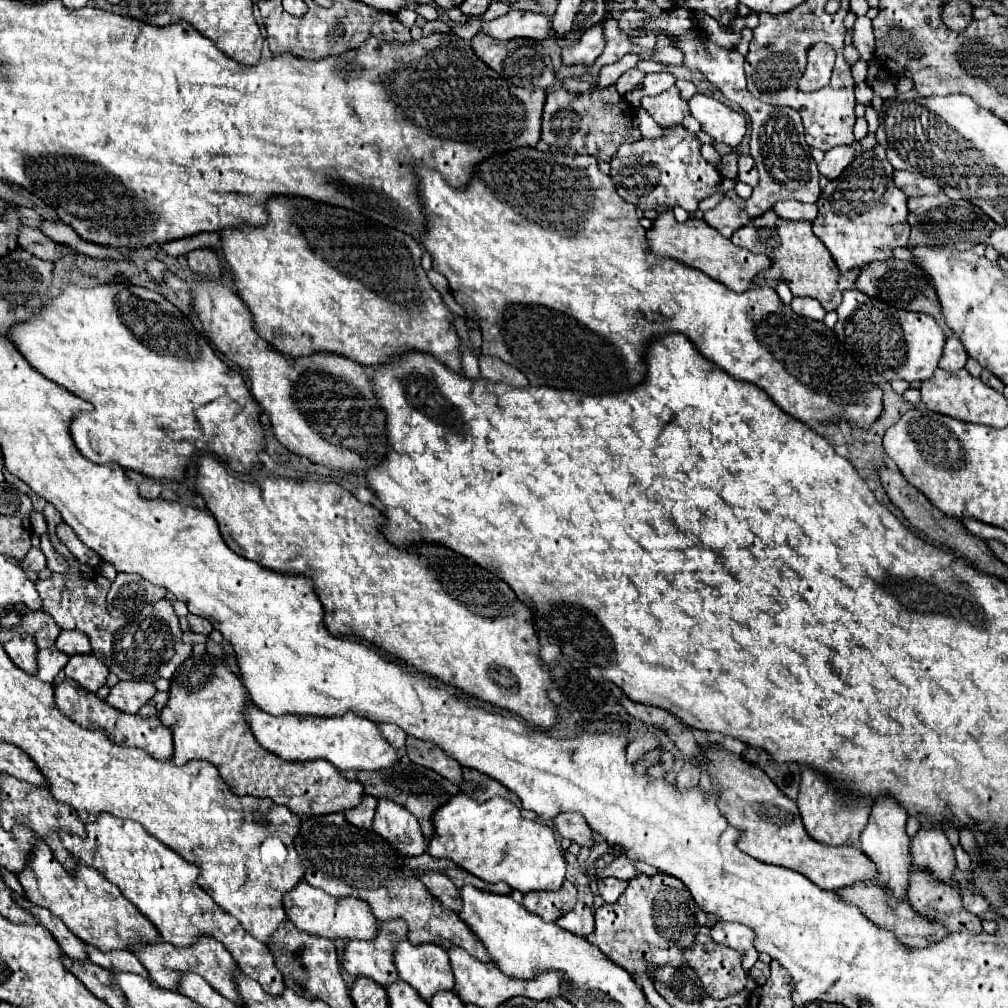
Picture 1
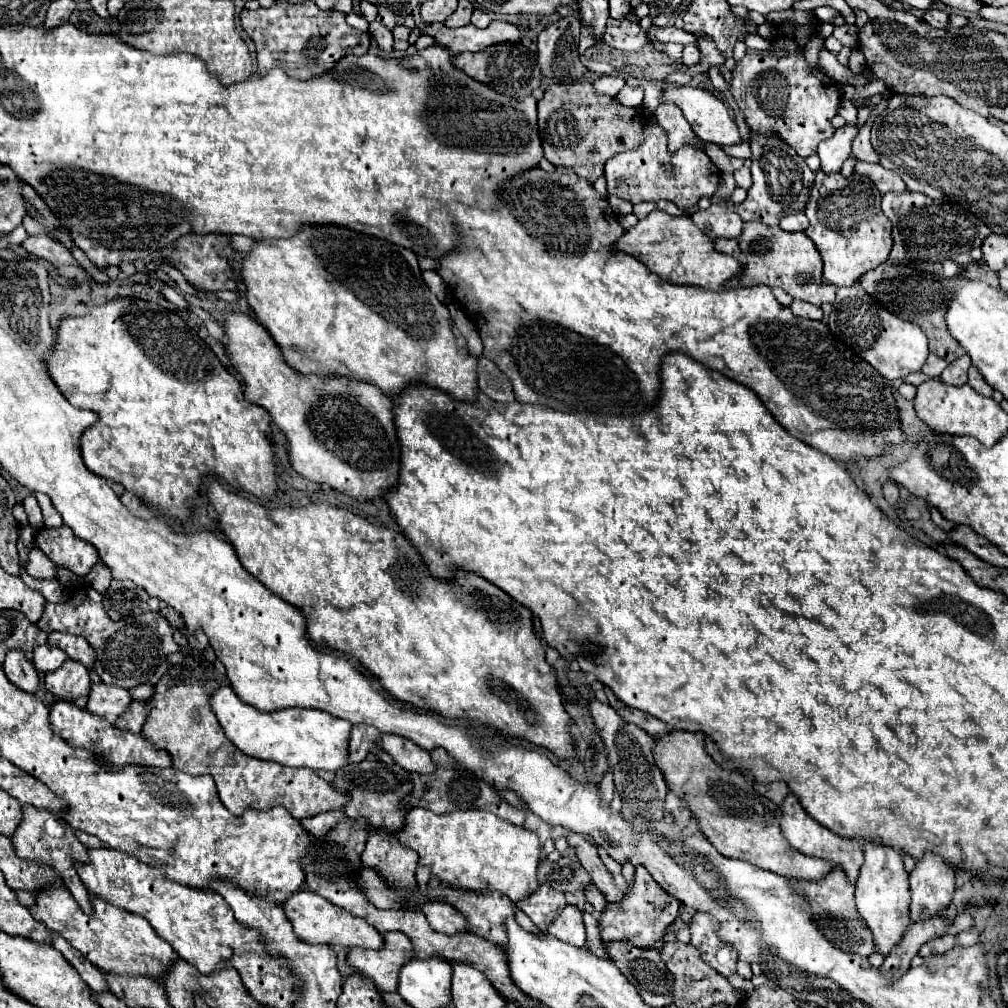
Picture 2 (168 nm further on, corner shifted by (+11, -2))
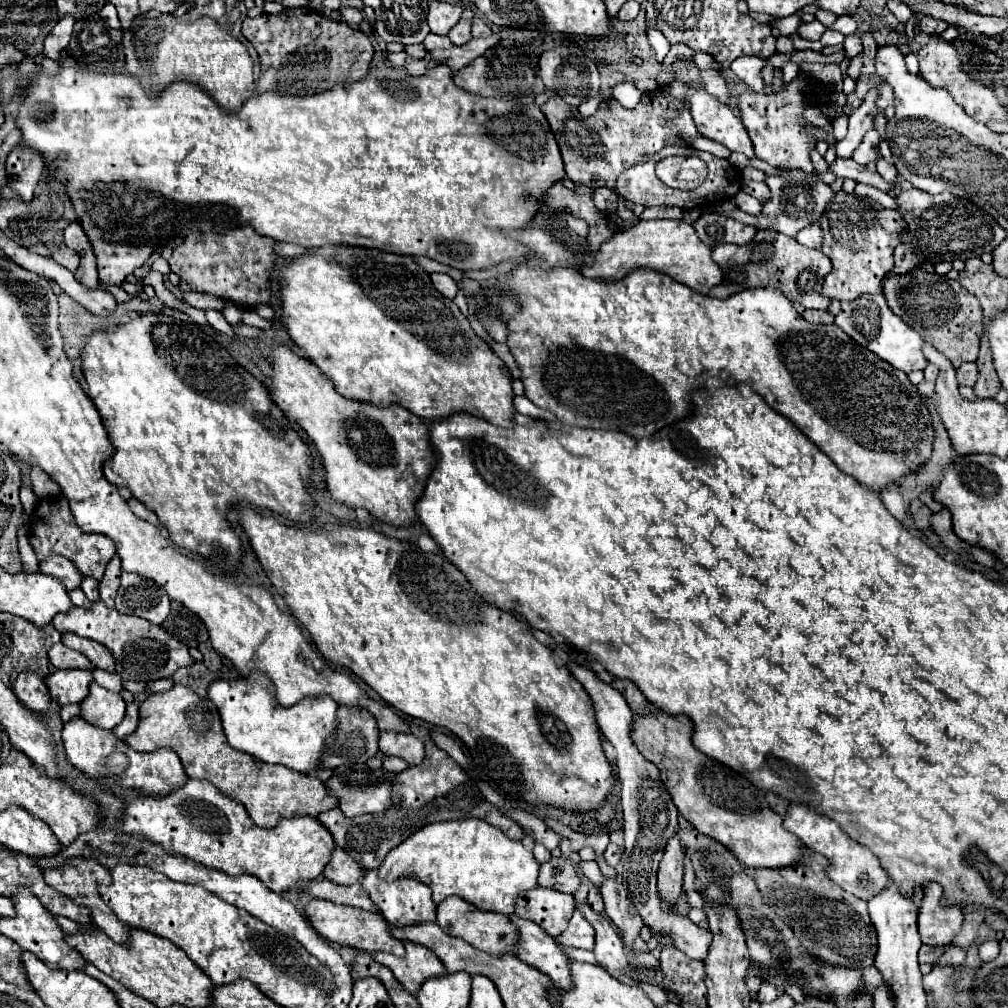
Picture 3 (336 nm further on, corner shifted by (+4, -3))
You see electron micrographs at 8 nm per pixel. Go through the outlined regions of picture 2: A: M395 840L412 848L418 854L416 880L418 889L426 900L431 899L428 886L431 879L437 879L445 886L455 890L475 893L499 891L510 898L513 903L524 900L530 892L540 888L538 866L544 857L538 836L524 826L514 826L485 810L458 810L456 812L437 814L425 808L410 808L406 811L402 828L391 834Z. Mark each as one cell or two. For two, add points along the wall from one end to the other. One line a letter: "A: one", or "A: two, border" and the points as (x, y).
A: one

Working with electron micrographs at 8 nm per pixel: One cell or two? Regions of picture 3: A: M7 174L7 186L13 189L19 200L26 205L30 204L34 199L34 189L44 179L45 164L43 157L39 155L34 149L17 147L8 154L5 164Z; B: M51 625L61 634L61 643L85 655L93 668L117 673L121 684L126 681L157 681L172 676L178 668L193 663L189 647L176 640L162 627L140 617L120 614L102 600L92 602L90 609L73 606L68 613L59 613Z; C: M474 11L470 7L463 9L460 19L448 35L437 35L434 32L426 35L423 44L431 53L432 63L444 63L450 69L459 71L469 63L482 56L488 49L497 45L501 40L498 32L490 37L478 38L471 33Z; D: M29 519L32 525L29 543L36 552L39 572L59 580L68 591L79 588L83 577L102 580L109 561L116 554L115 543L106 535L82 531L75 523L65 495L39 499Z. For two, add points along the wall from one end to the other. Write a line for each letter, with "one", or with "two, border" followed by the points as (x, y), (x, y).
A: one
B: two, border (61, 634), (67, 631), (74, 632), (103, 644), (113, 657), (115, 672)
C: two, border (447, 35), (455, 44), (459, 45), (464, 44), (472, 35)
D: two, border (39, 562), (51, 554), (61, 554), (83, 576)

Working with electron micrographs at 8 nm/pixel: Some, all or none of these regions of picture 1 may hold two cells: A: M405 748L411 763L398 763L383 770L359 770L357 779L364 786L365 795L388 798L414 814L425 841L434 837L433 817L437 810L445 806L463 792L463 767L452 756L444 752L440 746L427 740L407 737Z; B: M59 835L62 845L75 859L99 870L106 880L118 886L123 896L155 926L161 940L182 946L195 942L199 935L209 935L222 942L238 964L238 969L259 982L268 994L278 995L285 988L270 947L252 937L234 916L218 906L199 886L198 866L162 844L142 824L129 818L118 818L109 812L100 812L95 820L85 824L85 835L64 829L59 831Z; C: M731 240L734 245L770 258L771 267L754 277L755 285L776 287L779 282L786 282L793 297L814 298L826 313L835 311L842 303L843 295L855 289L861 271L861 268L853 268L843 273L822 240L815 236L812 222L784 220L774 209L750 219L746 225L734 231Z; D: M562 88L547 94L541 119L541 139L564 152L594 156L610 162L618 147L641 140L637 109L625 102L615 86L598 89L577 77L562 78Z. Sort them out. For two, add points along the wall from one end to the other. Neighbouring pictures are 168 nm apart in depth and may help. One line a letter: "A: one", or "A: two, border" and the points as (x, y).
A: two, border (411, 763), (415, 762), (418, 765), (432, 769), (461, 787)
B: one
C: one
D: one

